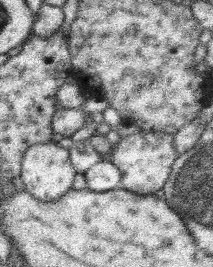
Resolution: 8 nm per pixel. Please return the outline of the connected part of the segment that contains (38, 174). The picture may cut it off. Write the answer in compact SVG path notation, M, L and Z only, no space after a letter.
M50 141L26 149L19 176L30 195L40 201L56 201L72 189L76 174L70 162L70 151Z

